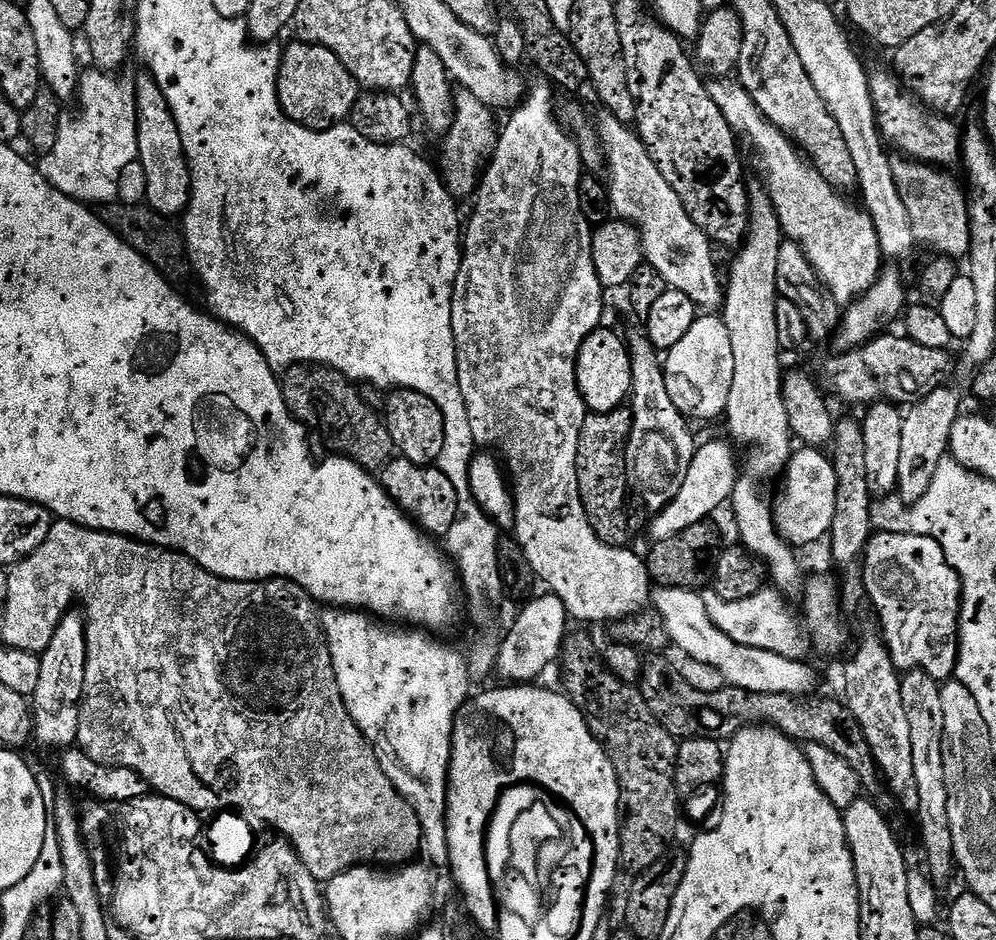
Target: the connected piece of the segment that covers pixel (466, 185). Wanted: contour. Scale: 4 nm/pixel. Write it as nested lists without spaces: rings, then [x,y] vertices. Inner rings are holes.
[[[463,90],[455,93],[452,128],[443,137],[444,149],[440,152],[440,164],[438,163],[442,179],[453,197],[471,197],[477,191],[482,169],[496,150],[498,124],[496,128],[496,116],[492,112],[495,111],[489,105],[483,104],[474,94]]]

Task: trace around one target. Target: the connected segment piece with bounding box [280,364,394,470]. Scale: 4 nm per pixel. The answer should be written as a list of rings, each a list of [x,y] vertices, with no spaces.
[[[294,364],[283,369],[280,380],[280,391],[289,412],[309,429],[317,428],[328,439],[335,455],[344,456],[363,468],[379,470],[394,456],[390,430],[381,413],[368,408],[356,388],[359,387],[353,381],[325,364]]]

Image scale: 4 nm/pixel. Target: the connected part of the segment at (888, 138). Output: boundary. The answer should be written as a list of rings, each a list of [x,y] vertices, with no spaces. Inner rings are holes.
[[[891,71],[876,72],[867,77],[872,107],[875,108],[875,126],[885,145],[897,148],[901,157],[919,160],[933,166],[959,165],[962,160],[962,132],[956,129],[955,119],[932,111],[921,104]]]

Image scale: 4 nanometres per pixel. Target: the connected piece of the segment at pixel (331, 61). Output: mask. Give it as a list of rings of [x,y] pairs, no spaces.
[[[295,43],[283,49],[280,70],[276,73],[276,97],[294,123],[311,132],[327,132],[349,119],[362,89],[331,50],[320,44]]]

